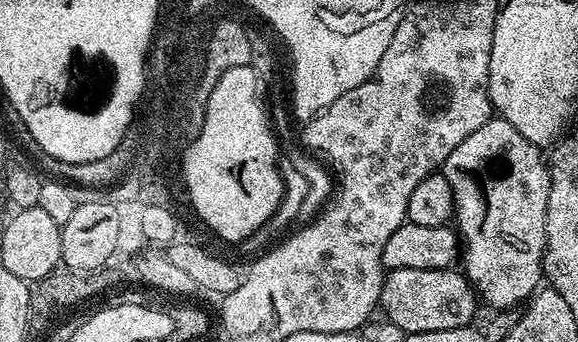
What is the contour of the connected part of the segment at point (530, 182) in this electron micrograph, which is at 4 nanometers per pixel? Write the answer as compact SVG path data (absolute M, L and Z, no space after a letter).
M492 116L483 126L476 128L476 132L472 132L472 136L468 136L468 140L463 140L461 144L456 144L456 148L452 148L448 160L440 167L440 173L446 177L452 190L453 221L458 222L456 233L460 239L460 266L467 281L476 291L477 297L483 303L486 301L494 310L506 310L509 306L516 305L517 302L525 303L539 289L544 278L542 257L546 251L546 213L548 212L548 192L550 191L550 168L543 151L536 144L532 144L532 140L524 140L524 136L520 136L520 132L516 132L516 128L512 128L512 124L508 124L503 118Z

